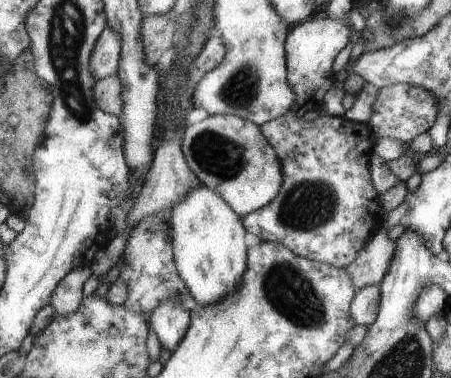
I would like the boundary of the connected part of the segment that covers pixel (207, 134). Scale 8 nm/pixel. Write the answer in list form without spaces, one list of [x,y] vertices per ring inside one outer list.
[[[210,115],[185,129],[181,145],[193,173],[215,189],[239,217],[271,205],[283,191],[281,160],[258,124],[235,115]]]

